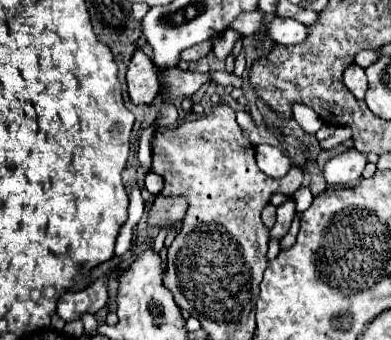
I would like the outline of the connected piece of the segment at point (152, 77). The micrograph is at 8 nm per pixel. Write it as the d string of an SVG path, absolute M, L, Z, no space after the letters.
M142 50L134 52L126 72L126 82L130 100L134 104L152 104L160 94L160 80L156 68Z

